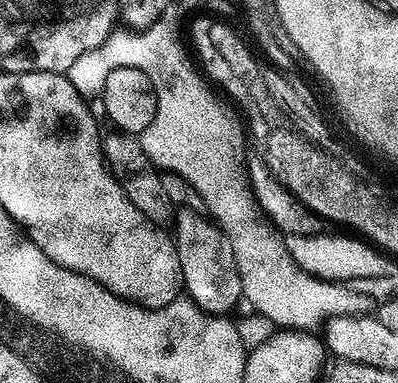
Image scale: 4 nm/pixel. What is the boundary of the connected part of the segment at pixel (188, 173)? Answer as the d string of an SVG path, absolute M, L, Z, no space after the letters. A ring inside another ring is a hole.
M165 22L152 24L144 30L115 30L95 50L87 50L87 54L79 54L75 62L71 62L68 78L71 86L79 90L79 94L86 98L100 97L107 82L107 74L116 68L138 68L149 75L153 83L153 90L157 94L157 113L147 126L145 132L140 133L139 139L147 158L157 165L158 169L182 175L191 186L199 192L205 203L205 212L219 225L221 233L231 242L231 254L235 254L235 266L241 283L241 294L244 303L250 304L252 311L265 315L273 325L281 330L317 330L336 316L368 316L374 311L375 300L367 293L357 293L356 287L348 283L333 283L331 280L321 280L304 272L296 264L295 258L288 253L282 233L274 227L253 193L249 183L249 169L247 167L247 136L241 128L225 113L225 108L209 93L210 85L203 79L202 73L196 67L185 64L185 56L181 52L165 52L165 44L173 40ZM173 72L181 81L177 89L173 89Z

